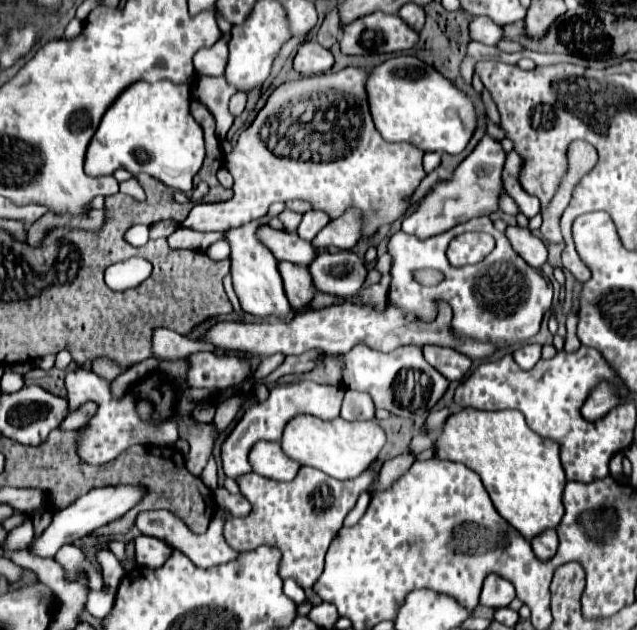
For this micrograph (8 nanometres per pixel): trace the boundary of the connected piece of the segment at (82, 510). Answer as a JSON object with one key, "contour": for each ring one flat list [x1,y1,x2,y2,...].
{"contour":[[123,485,123,487,101,487,97,491,89,491,87,495,79,497,71,507,67,509,61,509,61,511,55,511,53,513,53,521,51,525,31,543,31,553,35,557,41,557,41,559,53,559,55,553,63,547,63,545,69,545,69,543,75,543,79,539,83,539,85,535,93,533,97,527,101,525,107,525,111,523,113,519,119,519,127,509,131,509,143,495,143,487,129,487]]}

